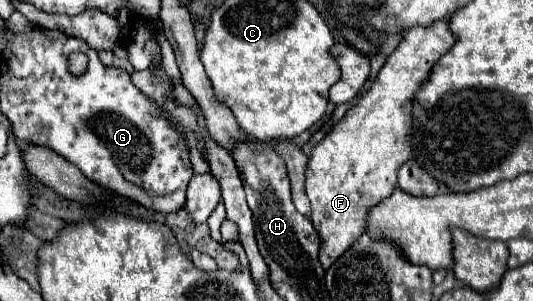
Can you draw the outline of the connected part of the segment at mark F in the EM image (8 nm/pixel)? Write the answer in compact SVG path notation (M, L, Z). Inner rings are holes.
M439 20L431 26L411 26L403 32L401 44L385 60L371 88L363 98L347 110L347 114L333 126L333 130L313 148L307 166L307 196L311 200L311 220L321 238L319 260L323 268L329 268L365 230L367 212L371 206L379 204L397 186L397 168L411 158L411 108L415 94L421 84L429 78L435 62L455 44L455 34L449 32L449 20Z

